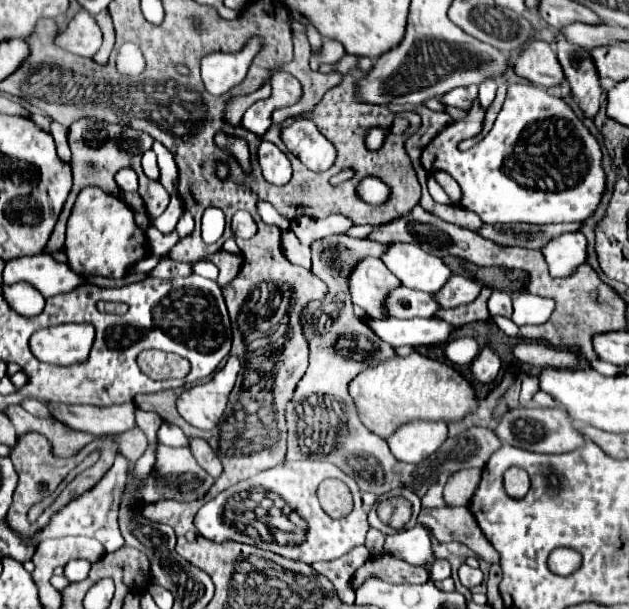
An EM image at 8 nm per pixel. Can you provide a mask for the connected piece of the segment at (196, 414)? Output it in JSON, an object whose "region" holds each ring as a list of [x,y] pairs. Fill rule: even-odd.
{"region":[[[229,356],[227,364],[215,372],[215,376],[193,388],[187,388],[177,398],[179,414],[201,430],[211,430],[223,416],[229,394],[235,386],[237,374],[241,372],[241,362],[237,356]]]}

